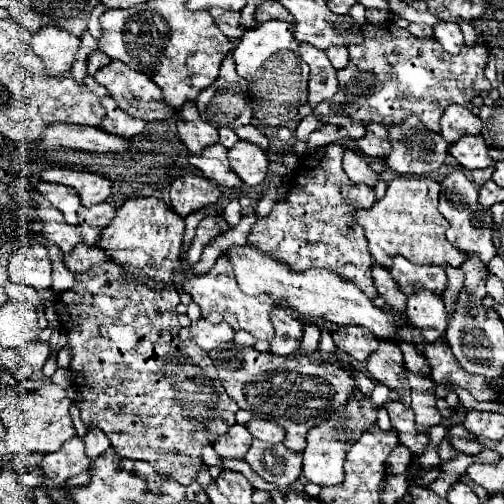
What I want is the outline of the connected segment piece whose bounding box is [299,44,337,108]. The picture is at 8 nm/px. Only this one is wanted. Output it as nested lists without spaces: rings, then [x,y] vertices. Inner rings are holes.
[[[301,44],[299,46],[301,58],[309,64],[311,74],[309,74],[309,100],[307,104],[315,108],[327,98],[333,98],[337,92],[337,70],[331,66],[327,60],[327,54],[311,44]]]

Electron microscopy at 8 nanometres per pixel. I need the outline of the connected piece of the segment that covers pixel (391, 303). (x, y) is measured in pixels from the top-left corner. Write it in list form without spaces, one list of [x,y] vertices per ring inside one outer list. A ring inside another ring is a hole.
[[[373,264],[371,266],[371,274],[373,274],[373,282],[375,282],[375,288],[377,288],[377,292],[385,298],[385,302],[387,302],[387,308],[391,308],[391,310],[399,310],[399,314],[403,314],[403,310],[405,310],[405,296],[401,294],[401,290],[399,290],[399,286],[395,284],[395,280],[391,278],[391,274],[389,274],[389,270],[385,268],[379,268],[379,264]]]

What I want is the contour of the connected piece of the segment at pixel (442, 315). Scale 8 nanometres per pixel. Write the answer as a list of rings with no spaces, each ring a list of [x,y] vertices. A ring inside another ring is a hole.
[[[421,290],[407,300],[407,318],[421,330],[427,342],[443,338],[447,328],[447,312],[443,296],[435,296],[429,290]]]

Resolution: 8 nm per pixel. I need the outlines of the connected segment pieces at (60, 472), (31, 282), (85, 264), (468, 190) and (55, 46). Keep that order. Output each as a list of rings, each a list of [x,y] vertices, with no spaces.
[[[75,436],[75,438],[67,440],[67,444],[63,444],[63,448],[59,452],[51,452],[51,454],[43,456],[39,466],[57,486],[65,486],[69,478],[73,478],[81,472],[87,472],[91,468],[91,460],[85,454],[83,438]]]
[[[33,244],[19,250],[9,262],[9,280],[37,290],[51,288],[51,260],[47,248]]]
[[[79,244],[73,248],[71,254],[65,254],[65,264],[73,272],[87,272],[91,266],[103,262],[113,262],[113,260],[107,260],[107,254],[101,248],[89,244]]]
[[[453,172],[441,182],[441,198],[439,198],[439,212],[449,220],[449,230],[447,230],[447,240],[467,256],[477,256],[483,264],[487,264],[495,252],[495,244],[491,240],[491,226],[493,226],[493,216],[489,210],[485,210],[477,202],[477,186],[463,174],[463,172]]]
[[[43,26],[33,34],[31,48],[41,56],[47,76],[63,76],[71,70],[81,40],[59,26]]]

